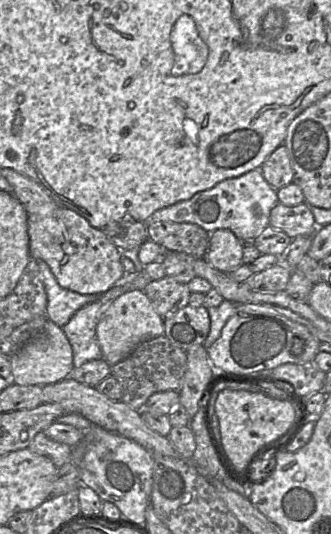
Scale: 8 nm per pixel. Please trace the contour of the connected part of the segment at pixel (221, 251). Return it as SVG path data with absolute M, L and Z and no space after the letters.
M217 229L210 234L209 247L203 258L213 268L229 274L243 265L243 244L229 229Z

